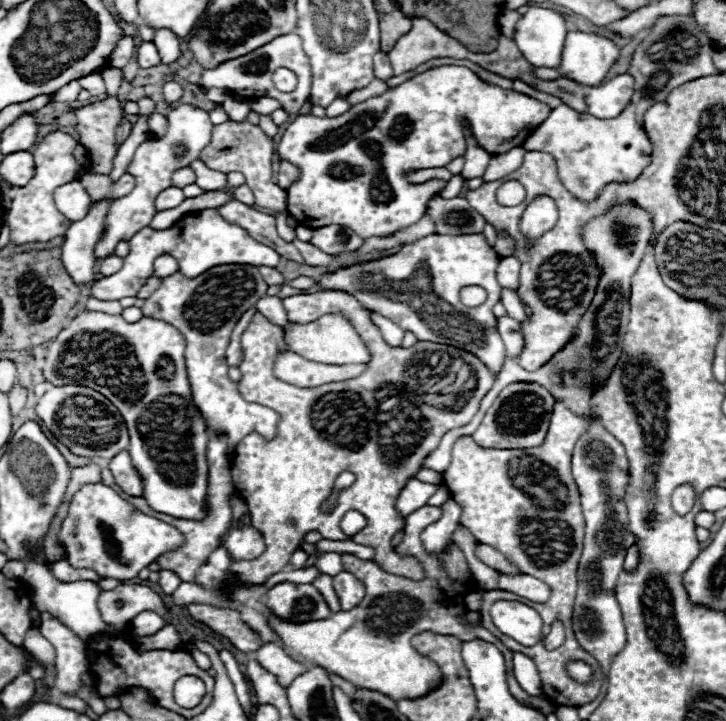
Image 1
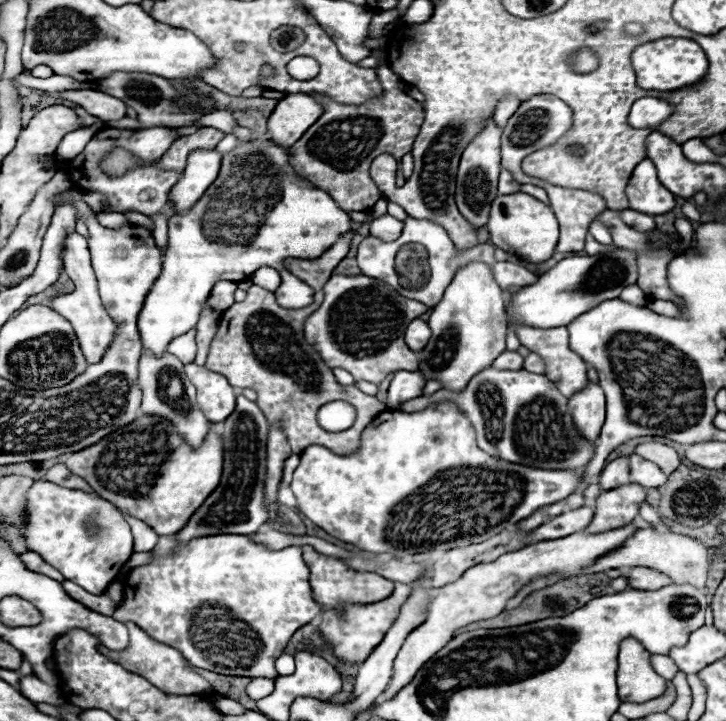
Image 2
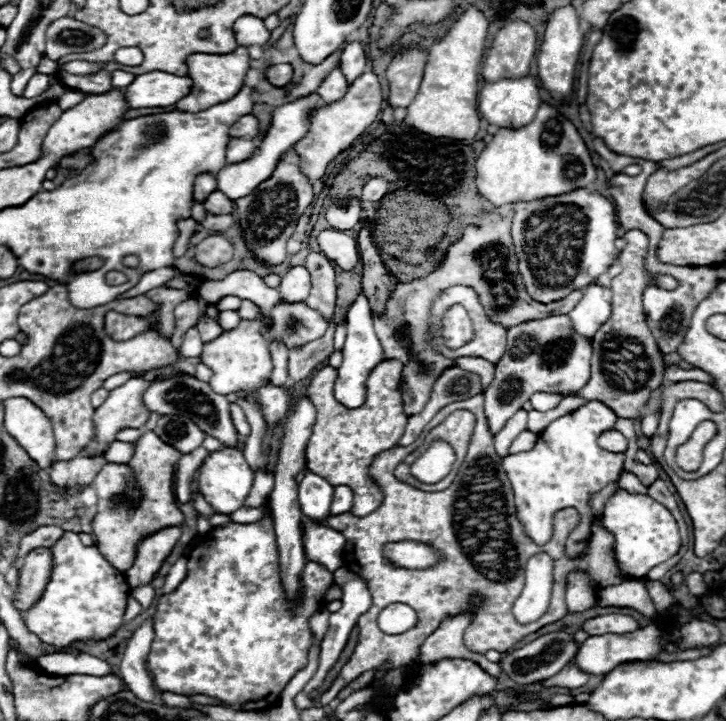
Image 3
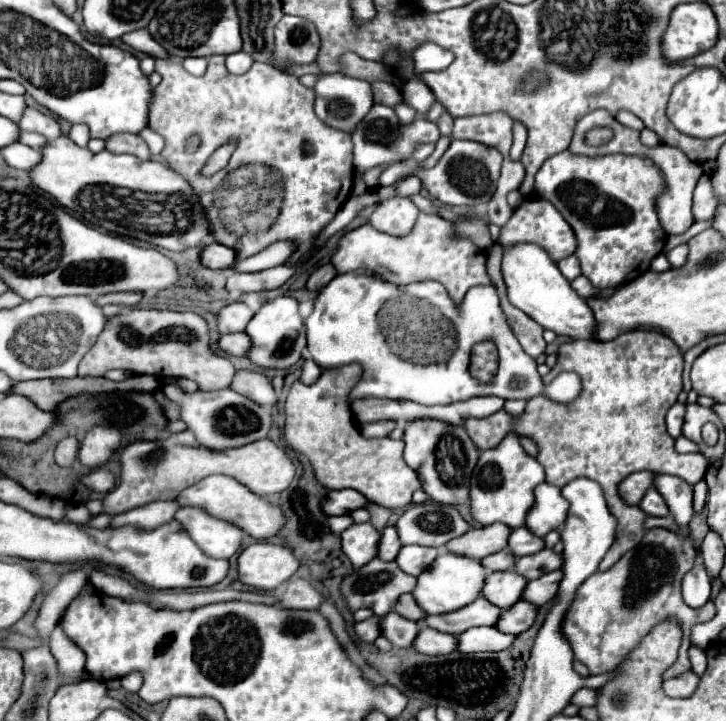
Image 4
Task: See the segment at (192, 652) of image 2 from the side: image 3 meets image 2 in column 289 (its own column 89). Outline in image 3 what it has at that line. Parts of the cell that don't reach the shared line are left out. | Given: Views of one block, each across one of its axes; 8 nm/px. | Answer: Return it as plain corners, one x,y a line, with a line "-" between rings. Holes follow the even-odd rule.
64,532
62,538
50,548
50,552
52,552
52,560
54,560
50,582
46,584
46,590
40,596
38,604
34,604
28,612
24,612
26,628
32,634
36,634
44,646
52,646
58,652
72,646
74,642
90,642
90,640
102,642
102,640
110,638
122,626
126,602
130,596
128,594
130,586
128,586
124,574
120,570
116,570
100,554
100,550
96,546
84,546
76,532

